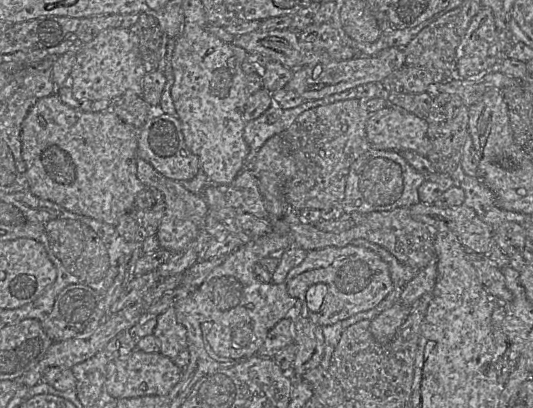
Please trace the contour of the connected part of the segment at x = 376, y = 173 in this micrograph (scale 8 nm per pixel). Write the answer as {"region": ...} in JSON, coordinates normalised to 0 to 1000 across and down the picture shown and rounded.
{"region":[[[694,363],[659,404],[645,488],[640,495],[645,522],[732,517],[743,510],[767,510],[788,495],[784,461],[797,431],[779,417],[745,370]]]}

